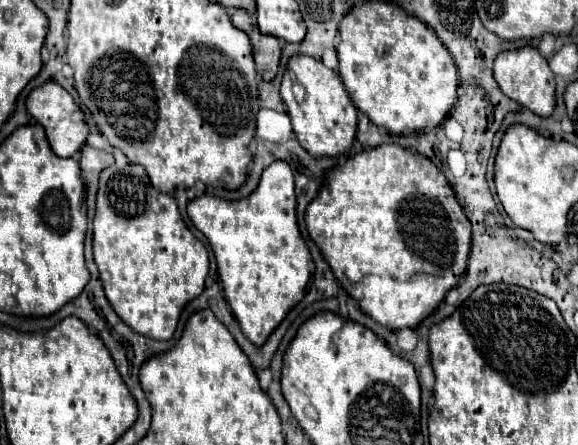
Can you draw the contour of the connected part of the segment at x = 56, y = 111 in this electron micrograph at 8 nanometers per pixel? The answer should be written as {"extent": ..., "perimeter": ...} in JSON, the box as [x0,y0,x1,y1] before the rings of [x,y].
{"extent":[25,82,87,156],"perimeter":[[[45,82],[43,86],[35,88],[27,102],[25,102],[29,114],[45,128],[45,134],[47,134],[47,140],[49,140],[49,146],[53,148],[53,152],[57,152],[57,156],[75,156],[79,152],[79,148],[85,144],[85,138],[87,138],[87,122],[85,122],[85,116],[81,112],[81,108],[75,104],[75,100],[71,98],[71,94],[57,82]]]}

